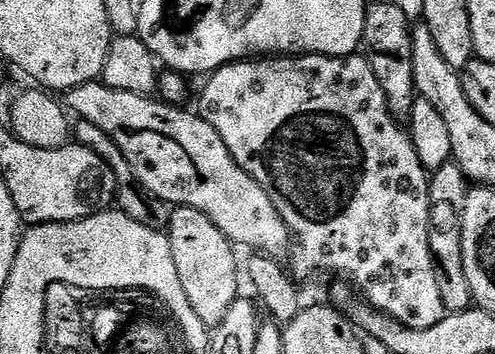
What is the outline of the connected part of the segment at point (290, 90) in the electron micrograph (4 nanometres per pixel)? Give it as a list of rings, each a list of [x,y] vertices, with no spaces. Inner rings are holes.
[[[357,52],[347,58],[322,56],[321,54],[298,54],[295,56],[261,56],[255,60],[232,62],[220,70],[214,70],[208,75],[209,83],[198,94],[200,107],[198,113],[201,118],[222,136],[222,144],[234,156],[237,164],[246,171],[270,196],[274,208],[278,208],[278,216],[288,225],[292,232],[294,245],[290,250],[290,273],[293,279],[312,278],[315,274],[341,274],[341,279],[347,280],[357,291],[364,293],[363,301],[373,310],[380,311],[393,322],[409,330],[421,330],[438,324],[445,316],[442,304],[442,292],[438,292],[438,276],[436,275],[436,261],[430,252],[430,236],[428,235],[428,221],[430,220],[430,200],[428,199],[429,171],[418,160],[414,152],[412,138],[407,129],[398,121],[396,115],[390,112],[386,104],[386,94],[374,76],[374,68],[370,68],[363,53]]]

